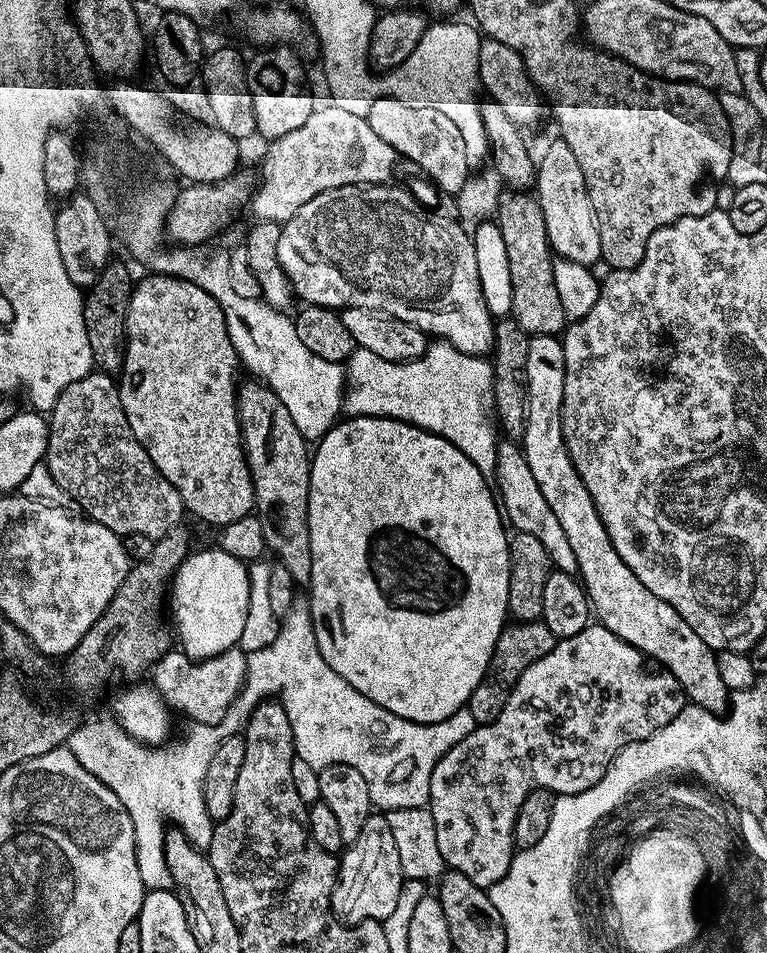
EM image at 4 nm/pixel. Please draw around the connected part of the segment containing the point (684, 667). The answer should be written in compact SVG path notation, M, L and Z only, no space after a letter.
M533 336L530 339L530 354L526 354L526 378L528 379L528 421L526 422L526 434L522 441L524 457L530 465L530 471L538 481L538 487L542 489L542 494L546 498L550 510L554 510L554 515L558 518L558 523L562 525L562 531L566 533L566 538L570 541L570 546L574 550L574 558L578 558L579 579L582 581L584 591L588 594L588 602L593 613L598 615L599 623L604 625L606 630L618 634L630 646L634 646L638 651L644 653L645 657L657 660L659 667L668 671L682 686L685 697L693 705L704 707L708 711L716 712L729 707L730 693L728 687L722 682L716 653L686 626L686 622L662 598L650 594L642 582L618 558L618 550L610 542L610 534L606 534L606 526L590 498L590 490L582 482L570 454L566 450L566 442L562 434L562 394L564 393L564 345L555 336Z

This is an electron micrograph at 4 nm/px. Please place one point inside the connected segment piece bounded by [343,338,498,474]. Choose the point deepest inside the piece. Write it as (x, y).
(448, 392)

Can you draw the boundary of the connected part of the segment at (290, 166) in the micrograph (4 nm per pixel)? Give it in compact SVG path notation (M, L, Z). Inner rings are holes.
M331 102L325 108L313 107L310 118L298 126L298 130L290 130L282 138L271 141L267 145L268 153L264 156L264 165L258 168L258 183L252 193L250 209L256 220L269 220L283 225L310 198L322 194L326 190L334 190L351 184L387 184L393 179L393 172L398 161L394 146L389 146L383 138L378 138L374 130L370 130L370 122L358 114L350 114L347 110L338 110Z

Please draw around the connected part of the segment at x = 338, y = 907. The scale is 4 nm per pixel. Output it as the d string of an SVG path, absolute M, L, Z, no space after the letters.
M373 814L368 817L366 826L362 826L362 834L358 834L355 842L347 845L339 857L332 912L342 924L361 924L367 920L383 922L393 913L404 882L402 862L398 862L387 815Z

